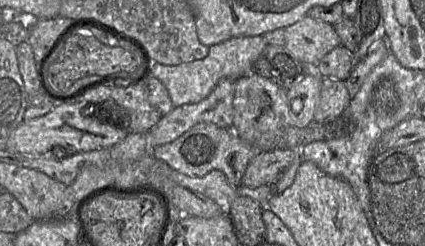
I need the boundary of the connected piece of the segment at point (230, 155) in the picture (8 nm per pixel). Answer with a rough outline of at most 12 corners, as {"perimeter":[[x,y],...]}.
{"perimeter":[[201,122],[150,153],[190,177],[222,171],[238,187],[258,152]]}

